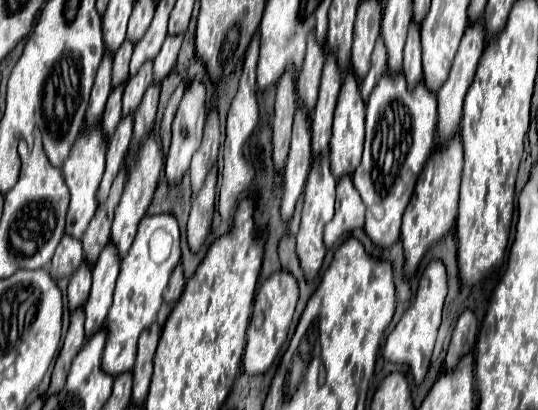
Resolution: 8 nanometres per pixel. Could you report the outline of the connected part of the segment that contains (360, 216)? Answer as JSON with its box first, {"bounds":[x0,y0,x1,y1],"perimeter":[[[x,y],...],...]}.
{"bounds":[324,176,364,248],"perimeter":[[[344,176],[336,186],[336,214],[332,222],[324,228],[324,244],[330,248],[344,232],[362,228],[364,224],[364,204],[352,186],[352,178]]]}

